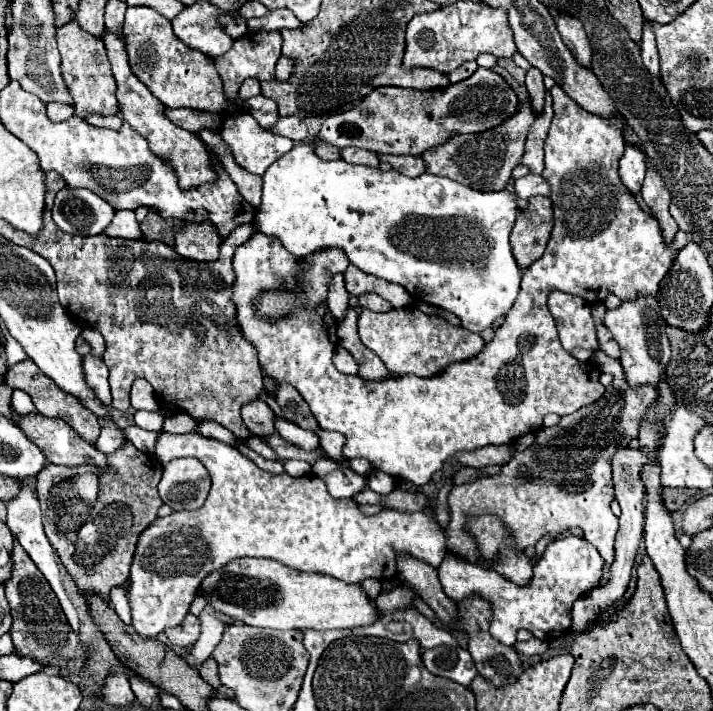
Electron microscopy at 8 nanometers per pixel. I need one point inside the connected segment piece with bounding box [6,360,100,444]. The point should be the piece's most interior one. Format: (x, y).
(49, 400)

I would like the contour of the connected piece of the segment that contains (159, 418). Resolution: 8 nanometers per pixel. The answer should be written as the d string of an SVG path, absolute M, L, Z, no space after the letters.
M140 410L134 414L134 424L144 428L144 430L154 430L154 432L160 432L162 430L162 424L164 424L164 414L160 410L154 410L154 412L146 412L146 410Z

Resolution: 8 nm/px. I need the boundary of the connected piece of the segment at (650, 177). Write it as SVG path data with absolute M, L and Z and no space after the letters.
M646 160L646 178L642 184L642 200L646 202L646 206L650 208L650 212L658 218L666 240L672 240L678 226L674 222L674 218L668 214L668 204L670 204L670 192L664 186L662 176L656 172L656 168Z

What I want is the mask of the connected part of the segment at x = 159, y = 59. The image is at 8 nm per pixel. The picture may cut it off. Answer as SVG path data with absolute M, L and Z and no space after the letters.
M130 6L122 24L128 62L134 76L168 108L190 108L200 112L222 112L226 96L222 90L220 74L210 56L184 46L172 32L170 20L146 6Z

